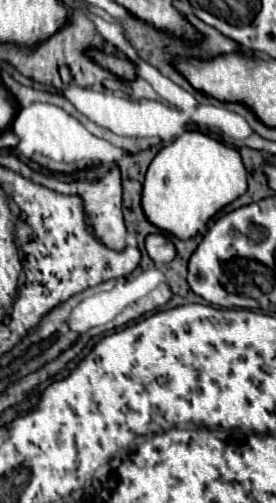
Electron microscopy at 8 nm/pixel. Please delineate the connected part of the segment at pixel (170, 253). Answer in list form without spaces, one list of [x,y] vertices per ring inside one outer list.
[[[148,235],[146,237],[146,251],[154,263],[168,263],[176,257],[176,249],[168,241],[166,235]]]

